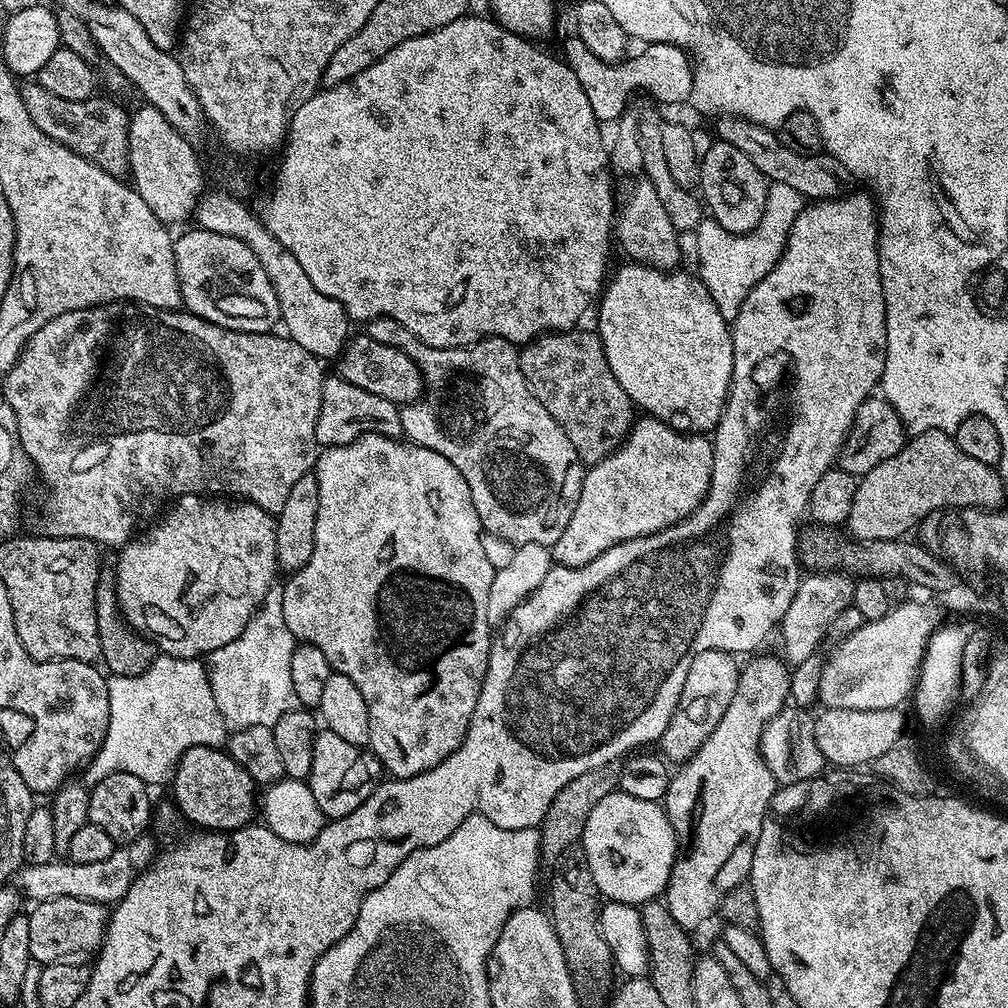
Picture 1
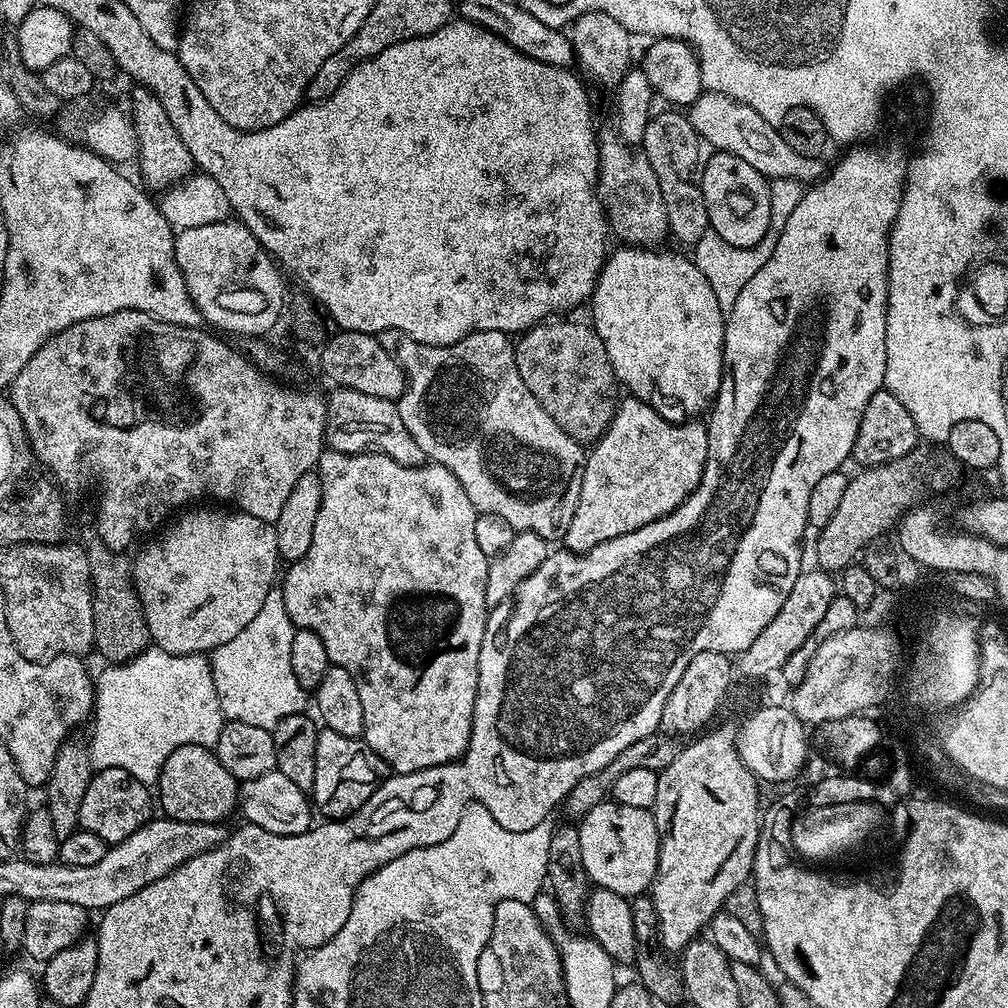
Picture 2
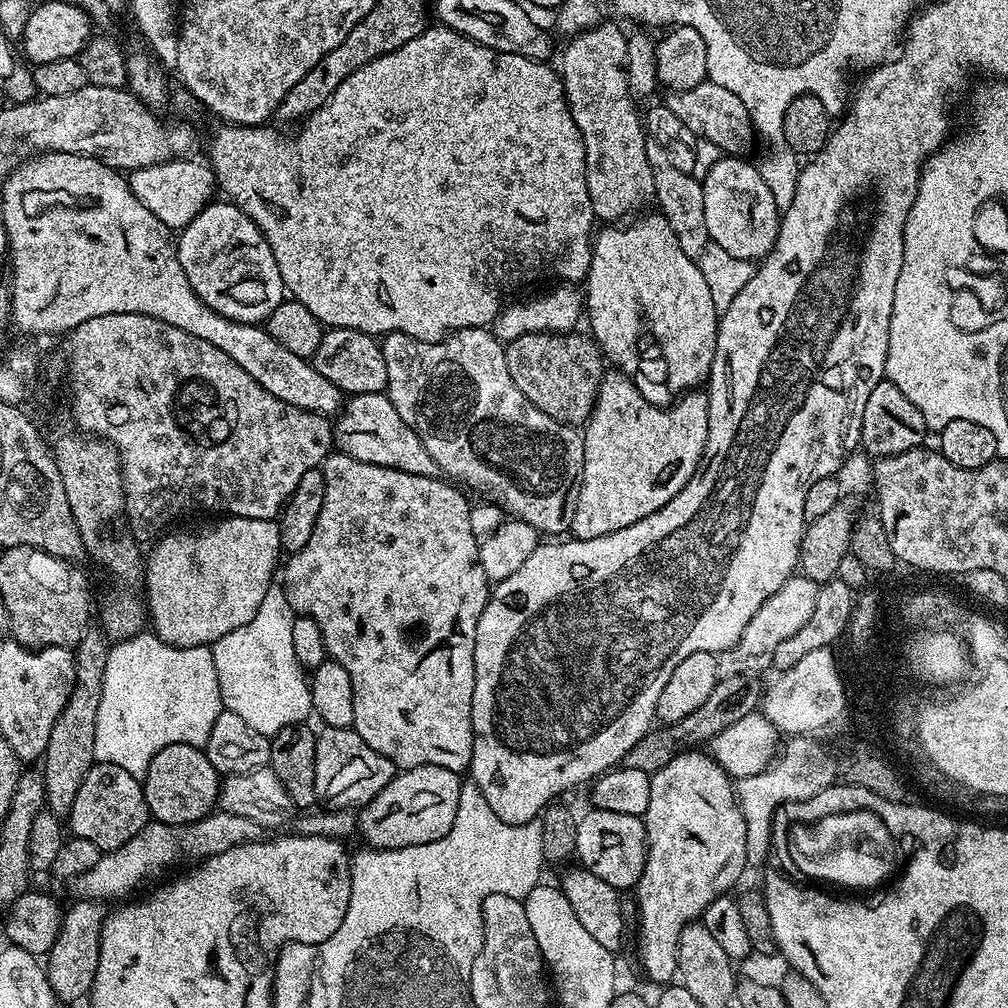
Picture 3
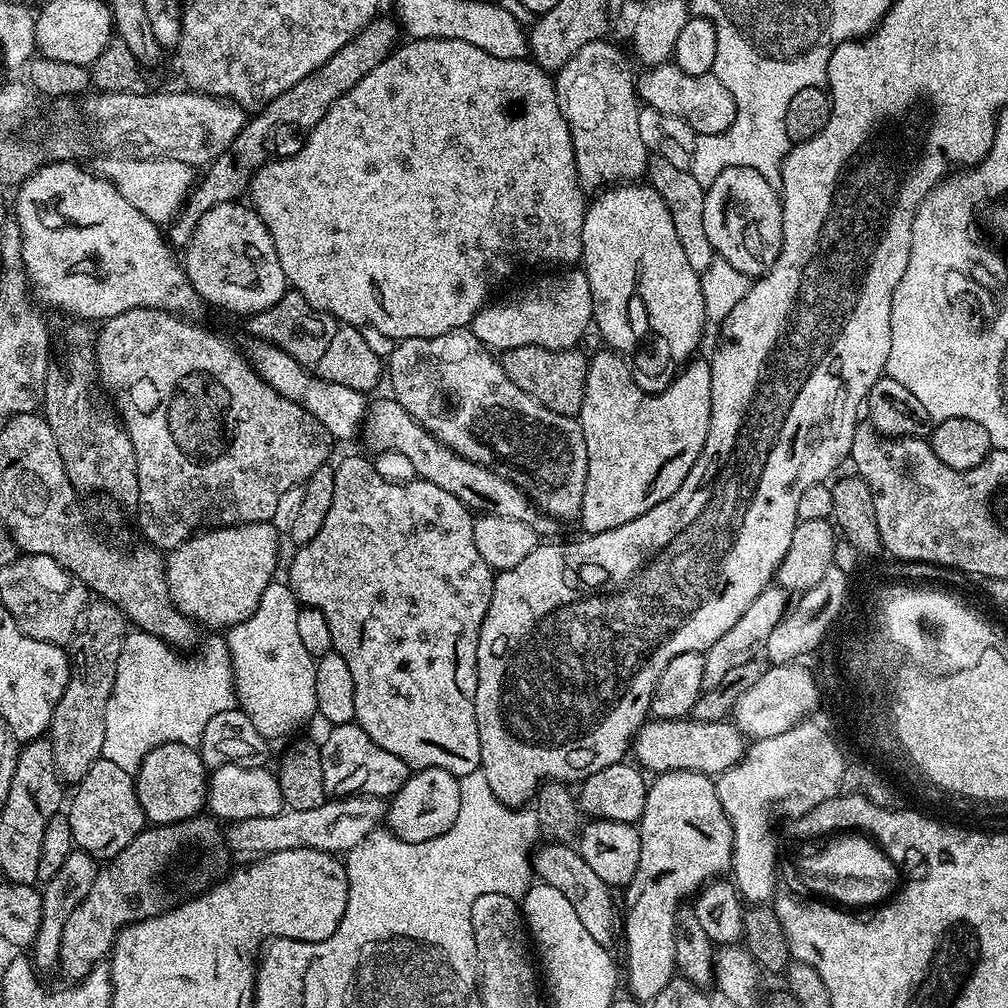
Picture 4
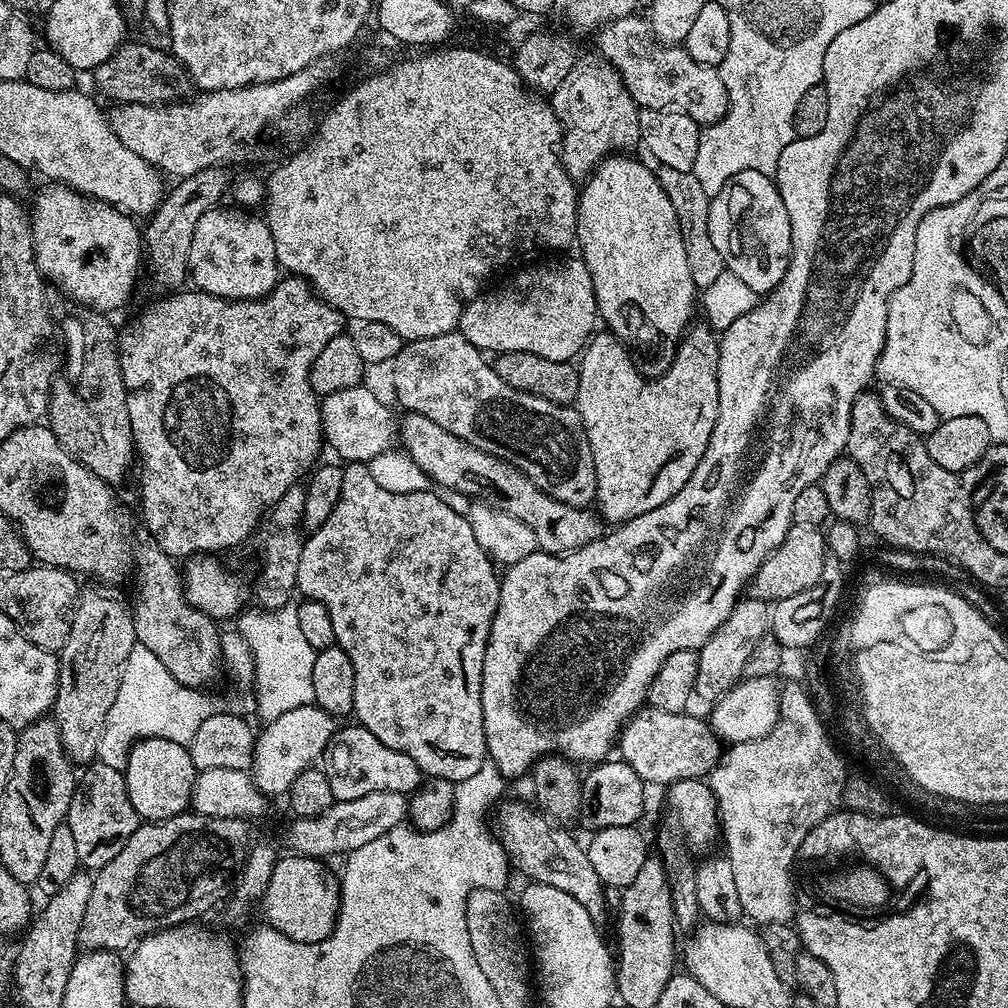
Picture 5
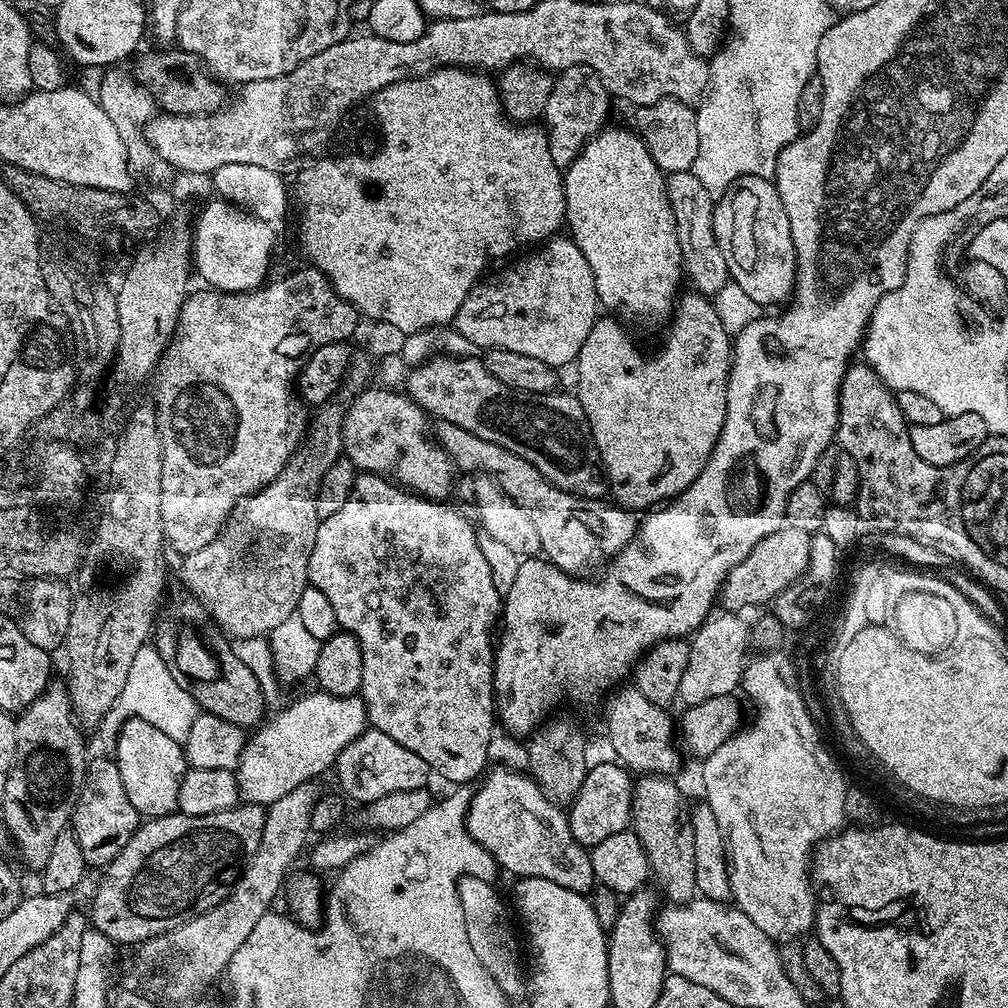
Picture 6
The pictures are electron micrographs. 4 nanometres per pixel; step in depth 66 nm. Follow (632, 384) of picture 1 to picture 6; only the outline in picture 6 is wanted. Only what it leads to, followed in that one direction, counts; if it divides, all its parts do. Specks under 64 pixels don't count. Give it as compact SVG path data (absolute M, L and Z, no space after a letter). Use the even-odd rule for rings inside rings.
M605 127L591 137L563 173L567 196L566 228L578 250L586 254L586 262L590 262L596 294L603 307L605 304L610 311L617 312L612 313L617 317L625 316L620 317L625 321L667 321L673 315L682 292L680 280L682 284L685 279L674 210L668 201L668 182L635 131L612 127Z

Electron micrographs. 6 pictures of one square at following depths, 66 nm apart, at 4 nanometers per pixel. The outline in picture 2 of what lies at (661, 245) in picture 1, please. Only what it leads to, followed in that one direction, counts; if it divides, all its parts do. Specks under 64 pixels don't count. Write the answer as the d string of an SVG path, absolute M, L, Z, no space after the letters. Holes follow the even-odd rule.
M615 131L599 137L600 146L600 179L598 187L600 200L604 203L604 211L608 213L608 227L611 235L616 236L628 246L656 246L663 236L669 235L666 205L662 203L662 190L658 187L658 174L654 174L654 164L649 162L643 151L620 139Z

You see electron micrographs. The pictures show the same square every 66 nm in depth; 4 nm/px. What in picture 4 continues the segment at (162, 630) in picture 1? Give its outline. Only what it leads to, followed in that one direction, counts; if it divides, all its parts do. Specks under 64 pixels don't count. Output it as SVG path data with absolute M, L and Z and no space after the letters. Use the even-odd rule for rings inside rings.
M231 524L228 528L201 530L171 549L164 562L164 577L172 605L201 629L227 630L250 618L262 590L277 575L280 536L274 525Z

